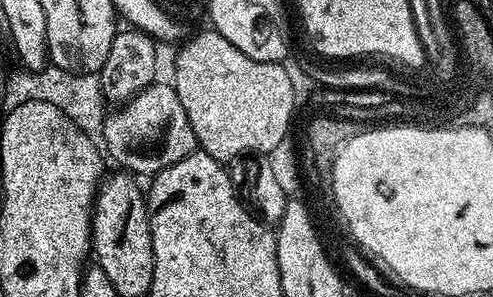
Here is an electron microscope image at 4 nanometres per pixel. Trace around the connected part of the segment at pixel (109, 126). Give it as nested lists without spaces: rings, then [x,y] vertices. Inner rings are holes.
[[[153,82],[119,110],[117,116],[109,115],[105,119],[102,142],[108,146],[109,154],[121,164],[121,169],[132,174],[141,172],[145,178],[151,178],[174,166],[174,162],[182,162],[182,158],[187,157],[184,148],[197,151],[190,118],[186,118],[186,110],[182,110],[182,102],[178,102],[178,94],[171,83]]]

